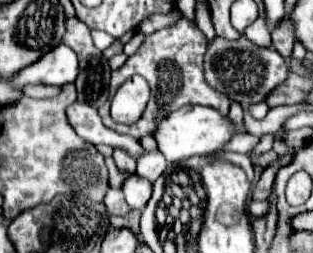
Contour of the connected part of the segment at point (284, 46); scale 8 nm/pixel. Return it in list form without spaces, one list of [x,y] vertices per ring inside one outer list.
[[[288,17],[282,21],[280,27],[276,27],[272,31],[272,45],[274,49],[288,61],[290,59],[290,53],[292,53],[292,45],[294,45],[294,35],[290,33],[292,27],[288,23]]]

